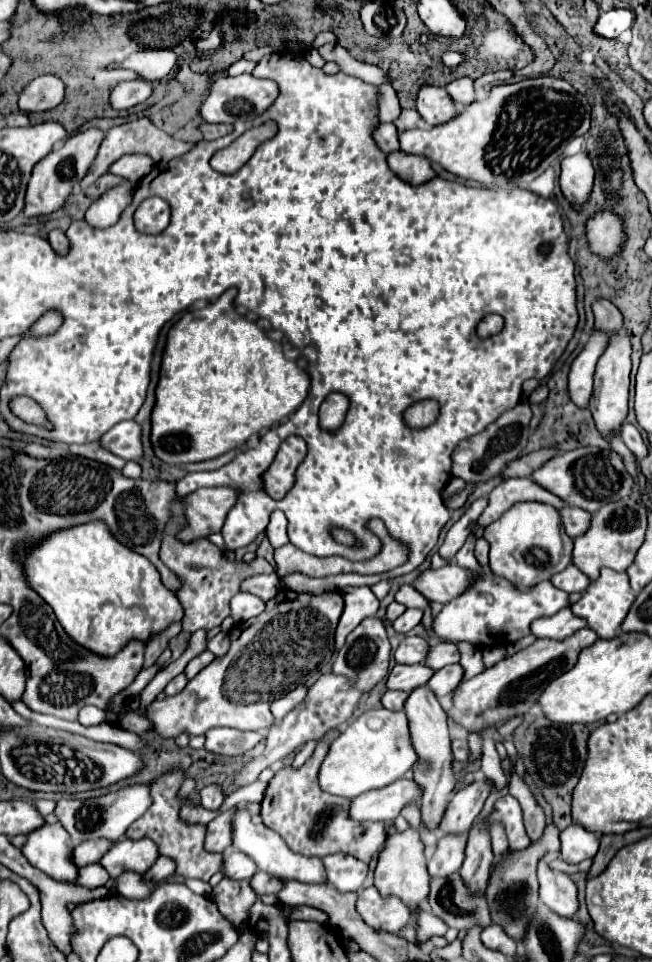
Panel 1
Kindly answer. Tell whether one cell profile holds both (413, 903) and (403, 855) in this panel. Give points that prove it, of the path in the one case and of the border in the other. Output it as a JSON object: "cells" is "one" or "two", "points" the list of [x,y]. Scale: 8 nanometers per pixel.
{"cells":"one","points":[[412,879]]}

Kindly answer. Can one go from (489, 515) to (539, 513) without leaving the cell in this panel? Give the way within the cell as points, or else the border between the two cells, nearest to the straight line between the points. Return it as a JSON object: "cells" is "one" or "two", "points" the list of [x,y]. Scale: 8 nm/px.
{"cells":"two","points":[[485,527],[498,520],[503,515],[503,512],[506,512],[517,502],[544,502],[560,509]]}

